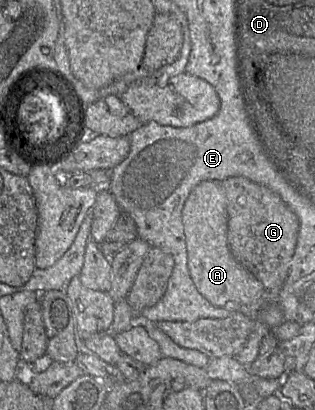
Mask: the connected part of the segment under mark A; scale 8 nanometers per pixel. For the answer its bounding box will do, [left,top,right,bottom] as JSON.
[182,180,262,305]

